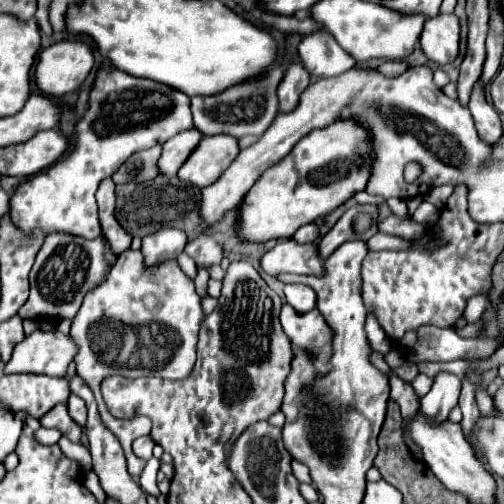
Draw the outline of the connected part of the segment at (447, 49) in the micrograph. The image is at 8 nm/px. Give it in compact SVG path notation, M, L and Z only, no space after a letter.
M438 14L436 18L428 18L424 22L418 42L428 60L446 64L456 58L458 40L460 40L458 18L454 14Z

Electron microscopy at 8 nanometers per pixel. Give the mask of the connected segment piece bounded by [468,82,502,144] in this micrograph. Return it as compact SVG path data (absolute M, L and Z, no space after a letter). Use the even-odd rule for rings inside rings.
M480 82L472 90L472 98L468 102L468 110L472 114L472 120L476 124L480 140L492 144L492 142L496 142L502 136L502 124L500 124L498 112L486 102L486 94L484 94Z

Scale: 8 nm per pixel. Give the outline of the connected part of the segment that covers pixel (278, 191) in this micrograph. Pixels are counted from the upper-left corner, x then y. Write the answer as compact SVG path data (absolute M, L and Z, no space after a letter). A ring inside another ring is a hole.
M334 122L324 130L314 130L304 136L288 156L280 162L270 166L254 186L244 194L238 206L238 220L236 220L236 236L242 242L268 242L272 238L290 238L296 228L302 224L314 222L318 216L328 214L330 210L338 208L346 202L352 194L364 190L364 184L370 176L370 156L368 156L368 132L360 128L356 122Z

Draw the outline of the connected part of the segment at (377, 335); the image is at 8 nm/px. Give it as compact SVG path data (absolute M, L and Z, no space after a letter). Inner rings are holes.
M372 314L366 316L366 326L364 326L364 330L366 330L366 338L368 338L370 346L372 346L376 352L380 352L380 354L388 354L388 352L390 352L392 342L386 338L384 330L380 328L380 324L376 322L376 318L374 318Z

